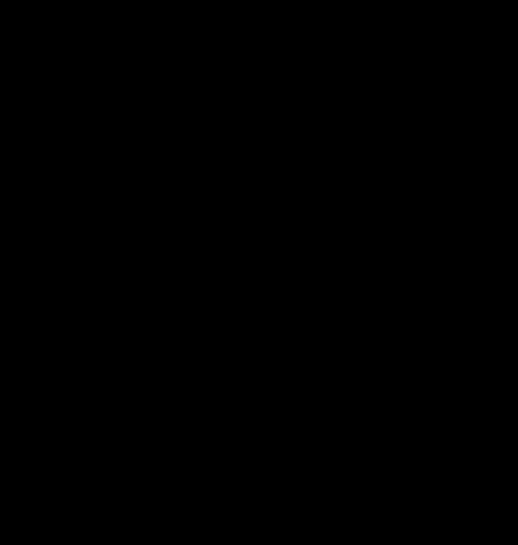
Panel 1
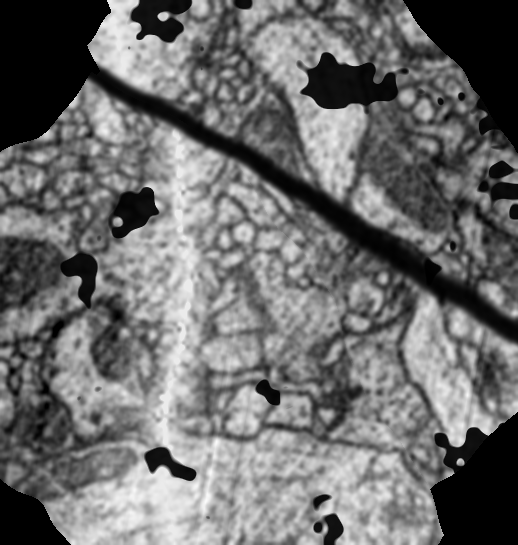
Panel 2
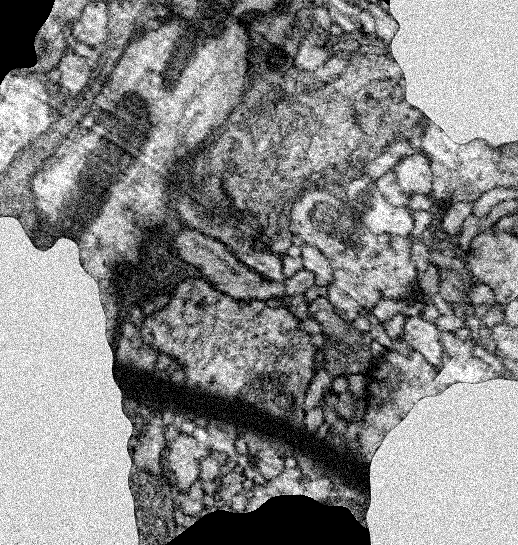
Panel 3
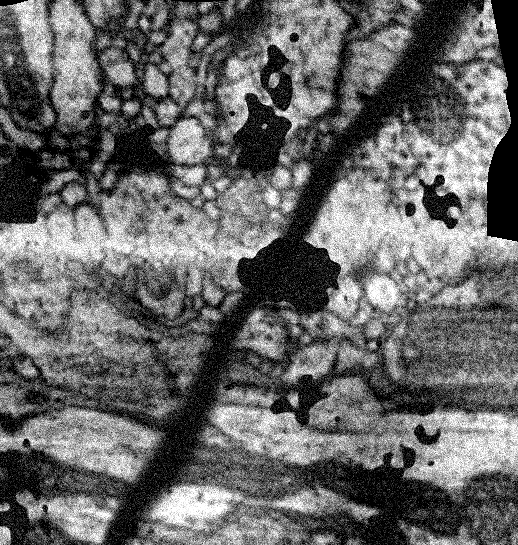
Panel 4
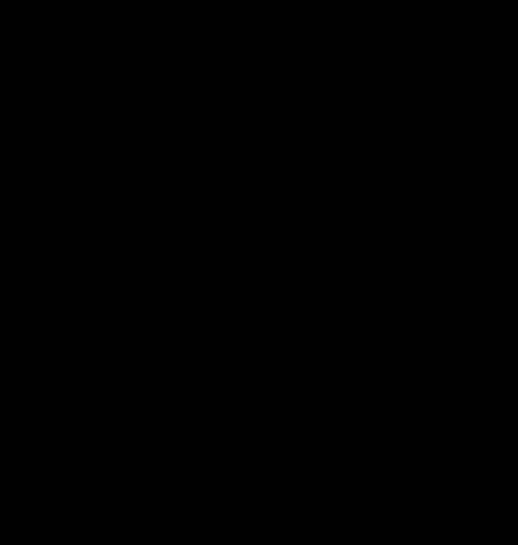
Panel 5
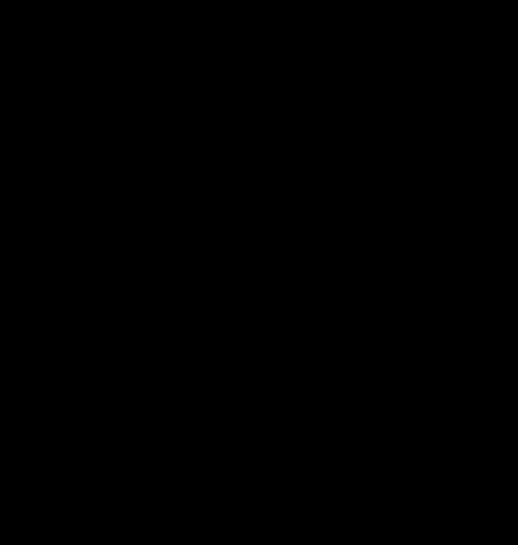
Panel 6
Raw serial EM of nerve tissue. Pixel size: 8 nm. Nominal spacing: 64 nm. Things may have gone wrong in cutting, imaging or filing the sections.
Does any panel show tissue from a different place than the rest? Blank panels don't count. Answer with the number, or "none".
2

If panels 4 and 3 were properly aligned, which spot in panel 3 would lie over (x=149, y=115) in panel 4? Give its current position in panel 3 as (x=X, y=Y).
(x=458, y=325)

